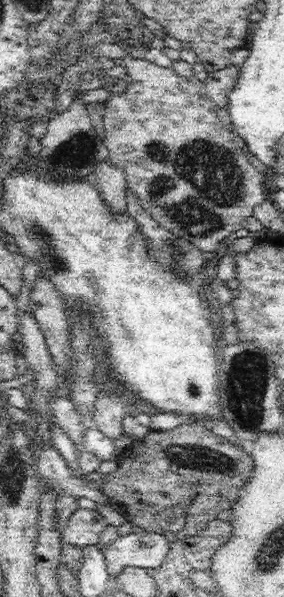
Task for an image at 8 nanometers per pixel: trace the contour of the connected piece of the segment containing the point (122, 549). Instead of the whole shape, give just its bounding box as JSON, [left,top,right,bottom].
[104,525,170,580]

